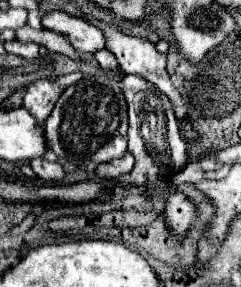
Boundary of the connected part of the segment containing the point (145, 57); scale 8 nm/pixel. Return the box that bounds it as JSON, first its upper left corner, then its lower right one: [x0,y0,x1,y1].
[89,20,187,120]

